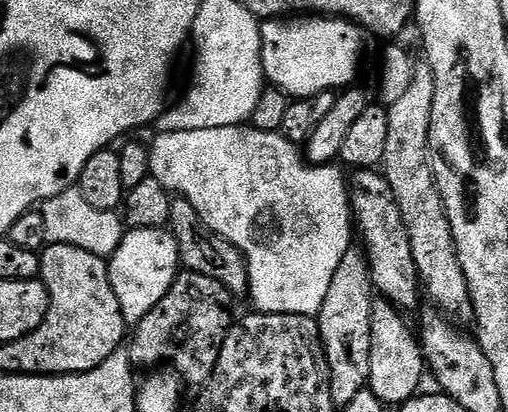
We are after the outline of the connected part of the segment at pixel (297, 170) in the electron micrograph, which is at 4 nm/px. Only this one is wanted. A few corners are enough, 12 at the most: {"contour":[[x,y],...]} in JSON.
{"contour":[[157,132],[151,177],[238,247],[258,313],[319,315],[349,178],[283,132]]}

